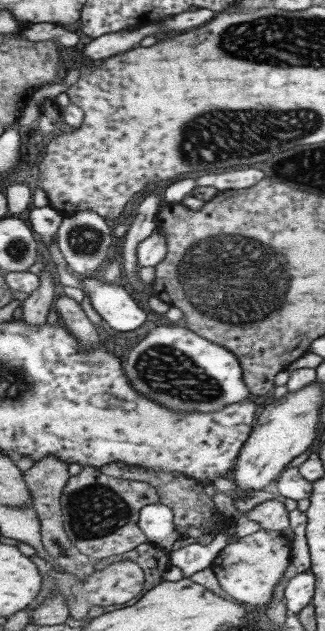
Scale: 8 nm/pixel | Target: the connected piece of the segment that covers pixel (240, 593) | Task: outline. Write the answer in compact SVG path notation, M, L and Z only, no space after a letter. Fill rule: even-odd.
M263 528L241 539L234 538L210 565L214 579L233 600L266 607L271 601L273 588L284 577L284 573L292 572L290 545L290 541L280 532Z

